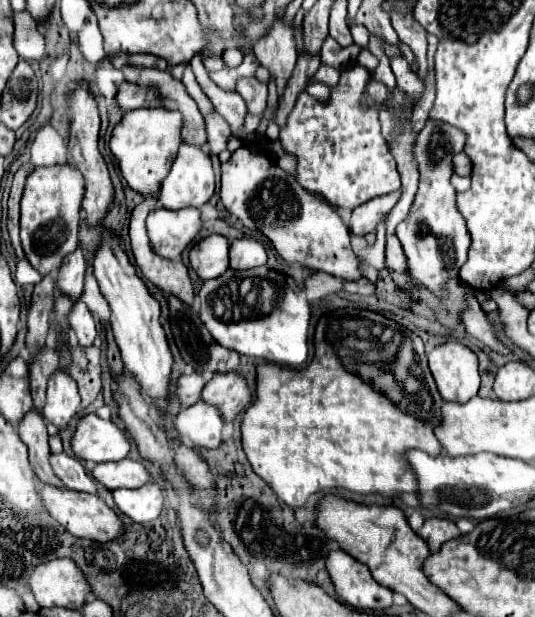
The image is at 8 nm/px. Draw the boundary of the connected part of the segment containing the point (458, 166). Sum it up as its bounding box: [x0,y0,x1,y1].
[452,152,472,176]

